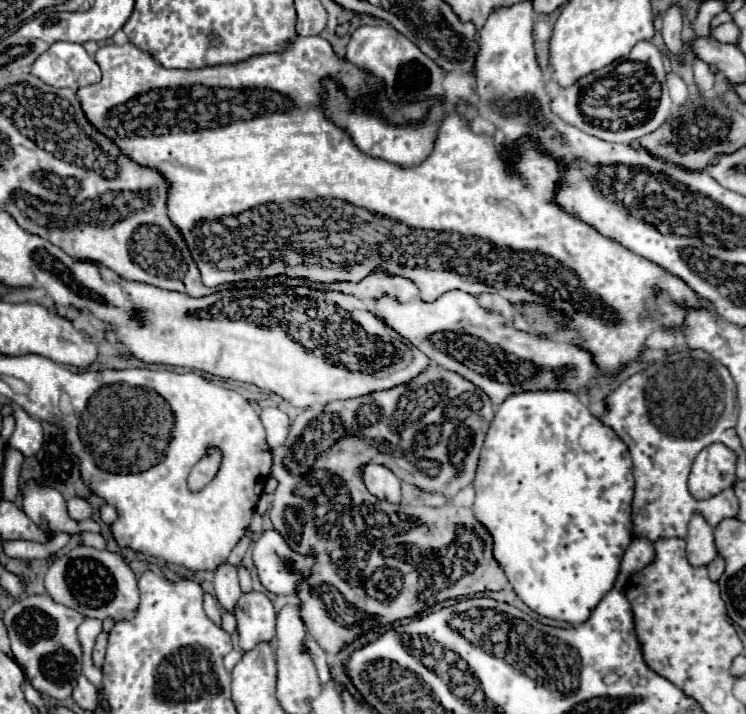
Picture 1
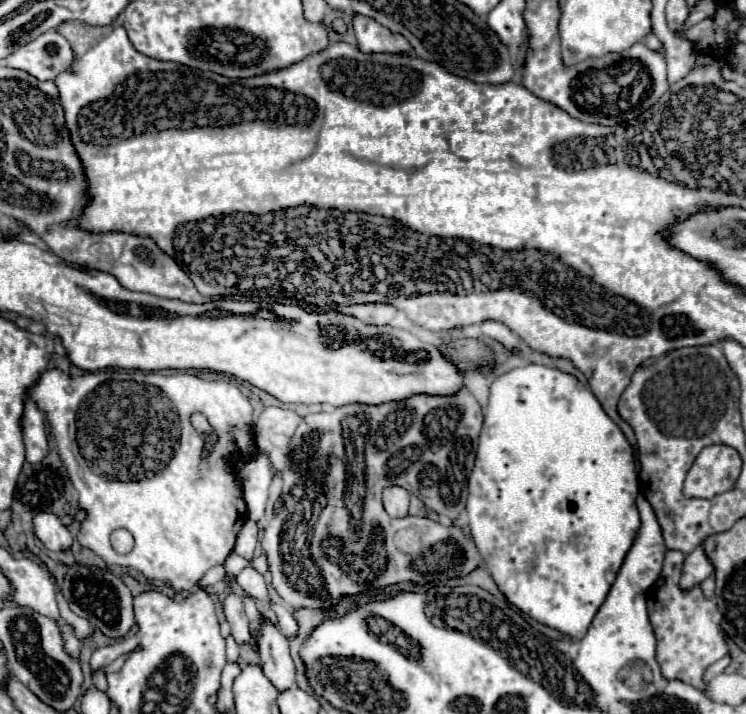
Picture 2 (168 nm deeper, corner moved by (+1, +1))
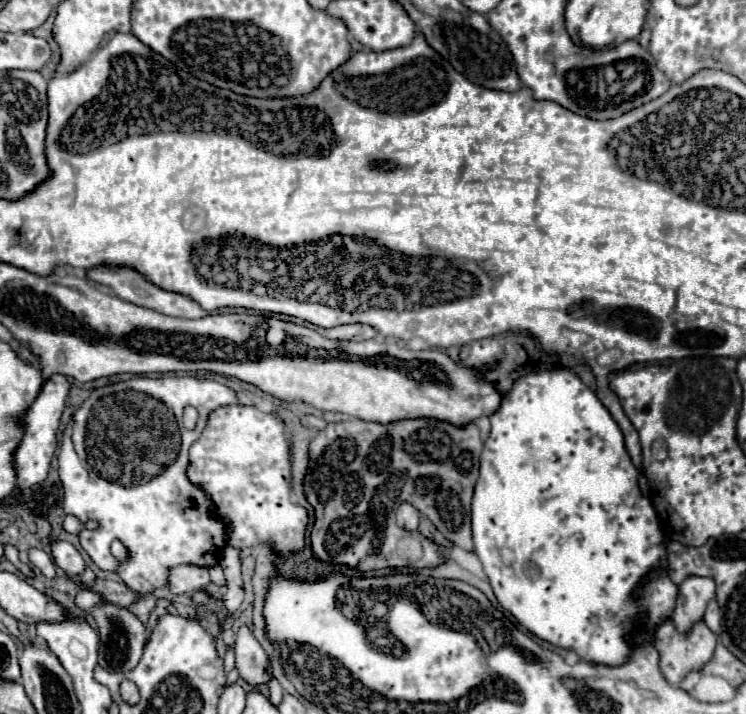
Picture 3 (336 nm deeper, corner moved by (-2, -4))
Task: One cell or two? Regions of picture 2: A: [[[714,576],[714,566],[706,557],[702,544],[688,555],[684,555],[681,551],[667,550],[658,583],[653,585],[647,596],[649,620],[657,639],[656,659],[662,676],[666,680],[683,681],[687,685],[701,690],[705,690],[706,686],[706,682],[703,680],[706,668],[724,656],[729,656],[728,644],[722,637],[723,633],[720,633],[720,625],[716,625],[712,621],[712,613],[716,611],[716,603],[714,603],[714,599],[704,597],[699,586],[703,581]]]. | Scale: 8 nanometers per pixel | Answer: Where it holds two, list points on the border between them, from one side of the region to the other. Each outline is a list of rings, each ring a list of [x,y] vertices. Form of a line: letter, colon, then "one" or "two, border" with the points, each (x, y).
A: two, border (685, 555), (678, 585), (683, 590), (699, 586)

